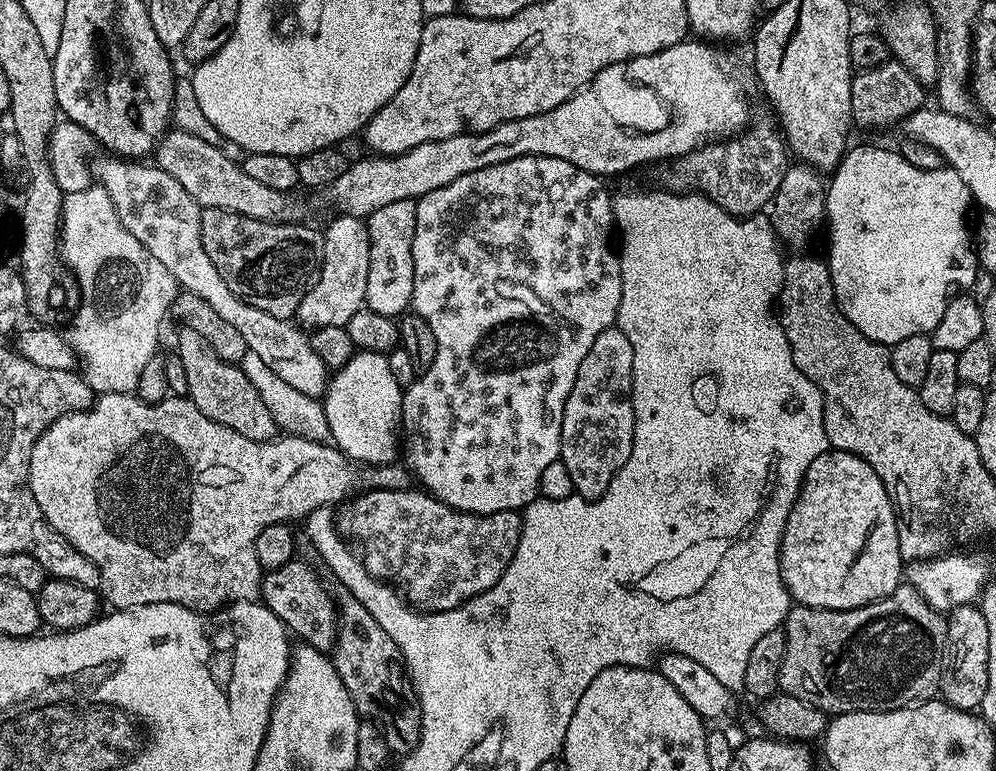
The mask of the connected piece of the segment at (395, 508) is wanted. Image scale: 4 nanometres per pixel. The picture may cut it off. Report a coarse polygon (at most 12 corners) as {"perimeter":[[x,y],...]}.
{"perimeter":[[373,490],[338,527],[417,612],[490,590],[521,513]]}

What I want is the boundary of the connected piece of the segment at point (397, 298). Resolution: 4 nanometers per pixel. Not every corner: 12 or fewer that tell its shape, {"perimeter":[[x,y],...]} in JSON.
{"perimeter":[[416,201],[366,217],[365,305],[400,318],[412,307]]}

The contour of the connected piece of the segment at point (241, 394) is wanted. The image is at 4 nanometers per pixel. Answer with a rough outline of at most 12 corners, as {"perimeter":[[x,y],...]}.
{"perimeter":[[181,327],[174,348],[187,399],[254,442],[277,439],[274,414],[240,364]]}

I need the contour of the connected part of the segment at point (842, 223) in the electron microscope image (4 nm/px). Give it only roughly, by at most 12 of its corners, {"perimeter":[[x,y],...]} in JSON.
{"perimeter":[[849,147],[827,181],[840,313],[927,336],[978,267],[966,182]]}

